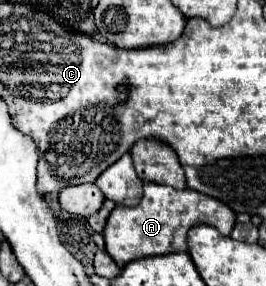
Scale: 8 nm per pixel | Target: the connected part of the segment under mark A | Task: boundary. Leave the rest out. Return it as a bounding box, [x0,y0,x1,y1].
[103,182,237,268]

